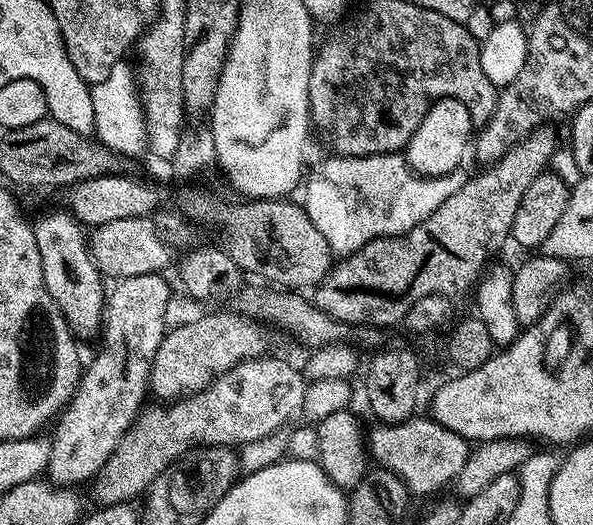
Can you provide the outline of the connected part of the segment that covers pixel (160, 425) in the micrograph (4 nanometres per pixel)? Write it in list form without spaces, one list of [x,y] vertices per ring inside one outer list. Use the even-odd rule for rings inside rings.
[[[271,356],[247,358],[246,361],[241,361],[225,373],[219,374],[205,389],[182,395],[172,403],[153,403],[157,405],[151,407],[149,405],[126,430],[124,437],[92,482],[96,504],[104,507],[133,501],[137,496],[140,498],[154,479],[160,473],[166,472],[172,466],[169,464],[179,460],[192,445],[240,447],[251,441],[258,441],[261,437],[269,437],[282,428],[280,425],[287,424],[297,412],[300,414],[305,407],[307,378],[297,365],[288,365],[287,362]]]

